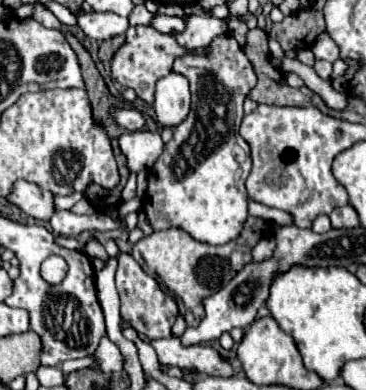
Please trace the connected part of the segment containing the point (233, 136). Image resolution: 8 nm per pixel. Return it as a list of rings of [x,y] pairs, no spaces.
[[[231,35],[217,37],[209,55],[183,55],[173,71],[189,79],[193,103],[189,117],[175,129],[161,157],[151,169],[143,209],[155,231],[181,227],[193,239],[211,245],[233,241],[247,219],[245,179],[250,174],[250,147],[237,133],[243,119],[243,101],[255,87],[257,75]]]

